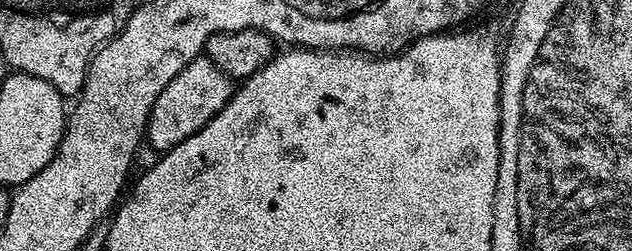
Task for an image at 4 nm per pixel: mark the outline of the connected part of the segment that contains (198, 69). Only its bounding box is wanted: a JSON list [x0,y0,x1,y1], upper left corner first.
[146,57,233,153]

